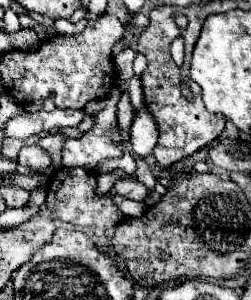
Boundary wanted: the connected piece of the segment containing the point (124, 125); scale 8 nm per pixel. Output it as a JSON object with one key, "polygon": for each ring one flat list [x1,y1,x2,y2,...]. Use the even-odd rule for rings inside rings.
{"polygon":[[123,93,119,103,117,103,117,119,119,119,119,127,123,131,129,131,131,129,131,123,135,119,135,113,133,113,133,107,131,107,131,101,129,101,129,95]]}

